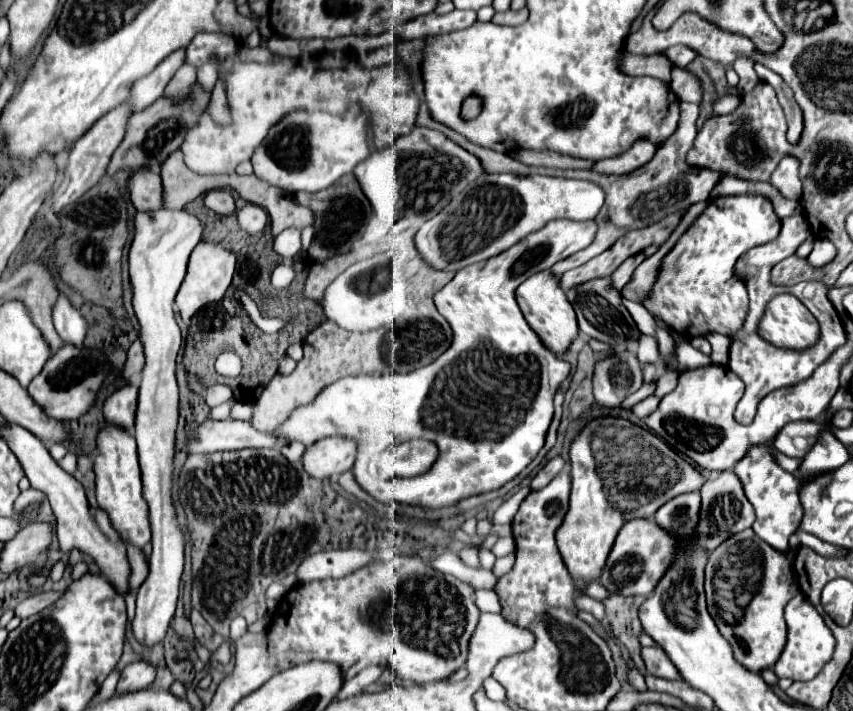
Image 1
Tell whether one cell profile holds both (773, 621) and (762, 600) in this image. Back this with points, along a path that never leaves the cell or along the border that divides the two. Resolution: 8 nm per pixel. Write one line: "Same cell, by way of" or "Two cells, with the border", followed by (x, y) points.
Same cell, by way of (771, 610)

